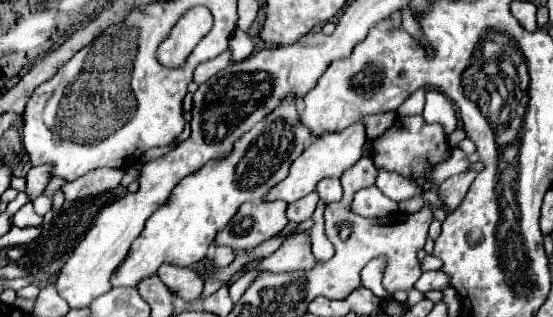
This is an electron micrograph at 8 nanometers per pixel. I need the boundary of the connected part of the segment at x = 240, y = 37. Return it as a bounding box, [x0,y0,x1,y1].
[230,29,254,61]

